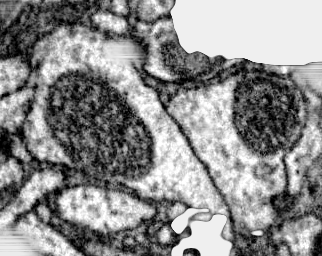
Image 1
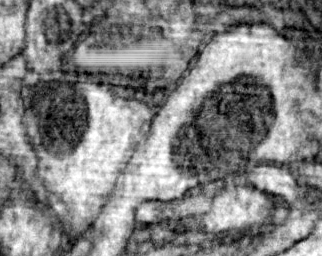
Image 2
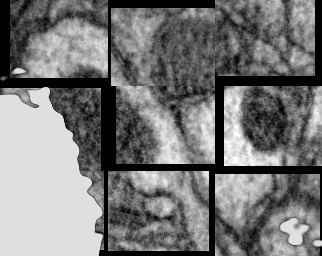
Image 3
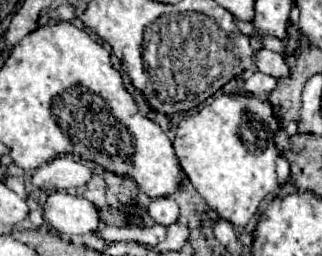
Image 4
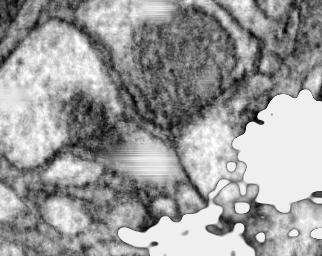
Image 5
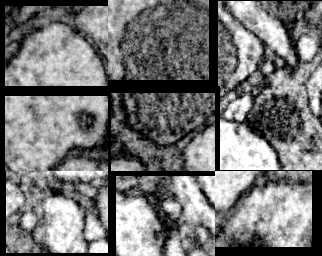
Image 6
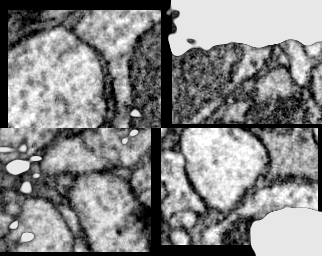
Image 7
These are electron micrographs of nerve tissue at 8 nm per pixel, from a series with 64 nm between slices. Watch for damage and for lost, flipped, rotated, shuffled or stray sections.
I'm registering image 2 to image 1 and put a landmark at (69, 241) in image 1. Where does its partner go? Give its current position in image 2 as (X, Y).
(252, 241)

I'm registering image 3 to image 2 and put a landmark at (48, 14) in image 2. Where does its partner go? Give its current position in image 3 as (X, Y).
(265, 4)

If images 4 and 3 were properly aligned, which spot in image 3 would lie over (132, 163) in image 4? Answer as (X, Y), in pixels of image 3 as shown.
(140, 156)

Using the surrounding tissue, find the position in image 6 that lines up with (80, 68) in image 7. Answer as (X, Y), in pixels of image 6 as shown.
(77, 64)

